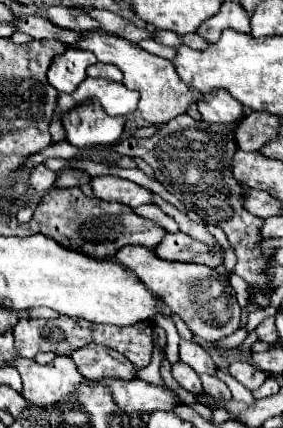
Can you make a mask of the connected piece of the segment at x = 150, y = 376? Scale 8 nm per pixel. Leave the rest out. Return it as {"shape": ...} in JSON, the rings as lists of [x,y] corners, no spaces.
{"shape":[[[154,349],[154,359],[148,367],[144,369],[138,369],[138,379],[144,379],[146,383],[152,383],[152,385],[164,385],[162,377],[160,377],[160,363],[162,363],[162,349]]]}

